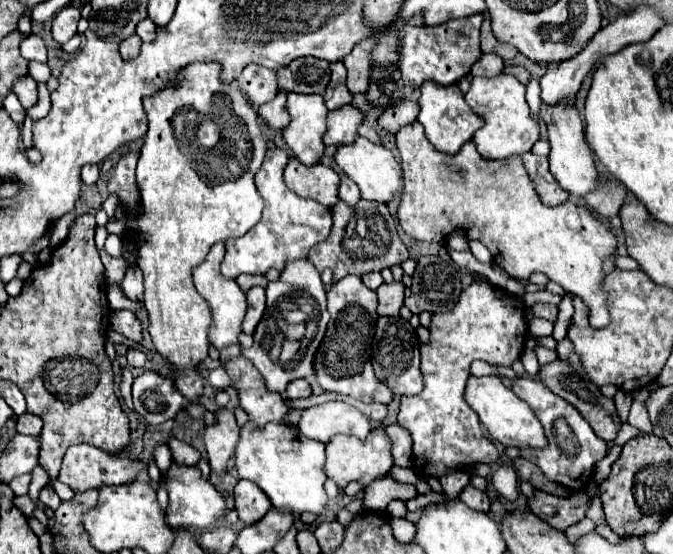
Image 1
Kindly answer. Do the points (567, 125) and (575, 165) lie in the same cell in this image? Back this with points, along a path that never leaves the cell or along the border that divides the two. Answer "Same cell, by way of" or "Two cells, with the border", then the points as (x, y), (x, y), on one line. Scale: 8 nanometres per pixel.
Same cell, by way of (569, 145)

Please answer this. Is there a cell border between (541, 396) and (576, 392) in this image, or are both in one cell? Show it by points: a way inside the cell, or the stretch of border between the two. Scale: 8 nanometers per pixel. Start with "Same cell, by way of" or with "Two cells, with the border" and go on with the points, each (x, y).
Two cells, with the border (537, 377), (555, 395), (568, 401), (569, 405), (576, 407), (585, 418), (585, 421), (589, 422), (591, 429), (597, 434), (597, 437), (603, 440)

